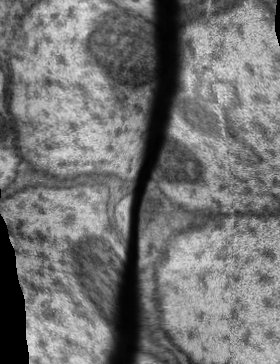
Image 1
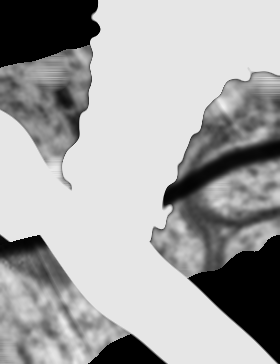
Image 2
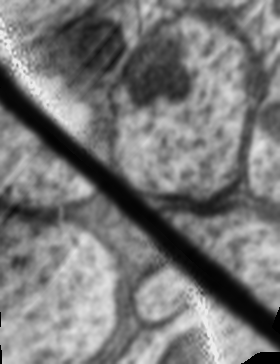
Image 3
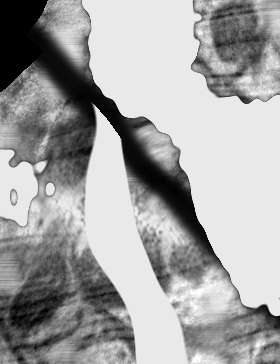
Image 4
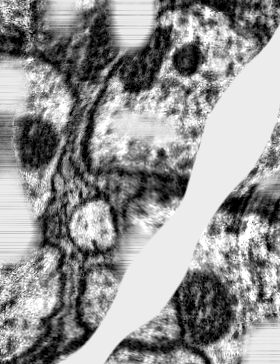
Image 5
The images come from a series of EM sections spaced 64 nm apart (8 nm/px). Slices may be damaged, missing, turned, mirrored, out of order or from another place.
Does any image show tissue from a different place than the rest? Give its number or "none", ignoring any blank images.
none

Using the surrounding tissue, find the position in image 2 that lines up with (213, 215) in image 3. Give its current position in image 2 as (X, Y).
(184, 219)

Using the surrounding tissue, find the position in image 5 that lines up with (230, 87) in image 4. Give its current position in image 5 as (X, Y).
(204, 342)

